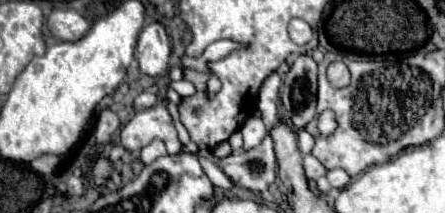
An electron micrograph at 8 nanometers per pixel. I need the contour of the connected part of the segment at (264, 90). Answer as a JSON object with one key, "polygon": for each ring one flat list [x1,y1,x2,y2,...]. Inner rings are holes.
{"polygon":[[273,72,271,76,267,76,267,80,263,82,259,96,257,96,257,108,261,110,261,120,265,122,267,130,271,130,277,124,277,90,279,90,279,74]]}

